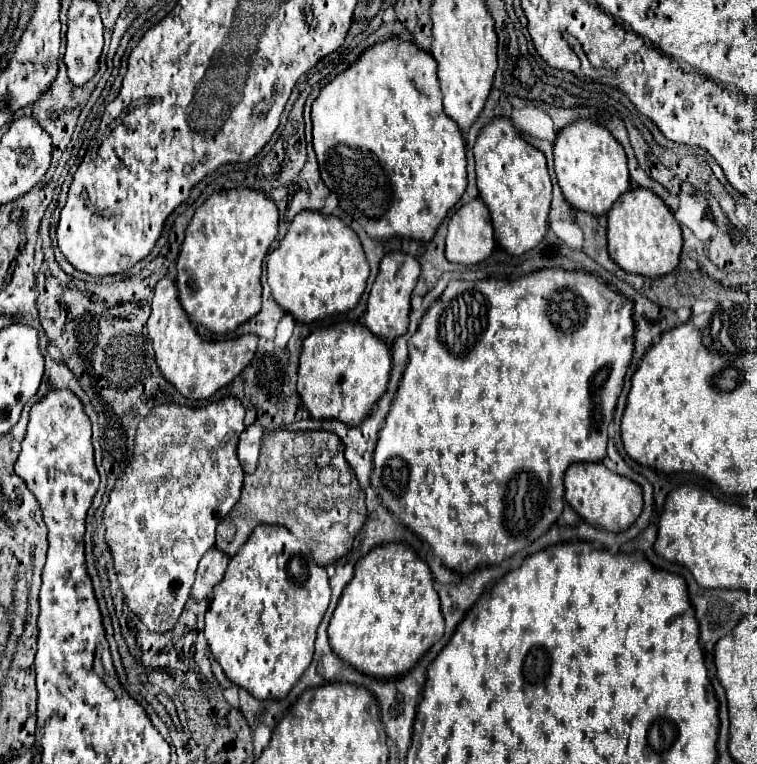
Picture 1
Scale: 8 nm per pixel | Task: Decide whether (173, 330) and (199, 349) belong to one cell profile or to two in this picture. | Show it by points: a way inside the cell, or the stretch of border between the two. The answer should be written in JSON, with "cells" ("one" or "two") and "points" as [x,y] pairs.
{"cells":"one","points":[[194,342]]}

